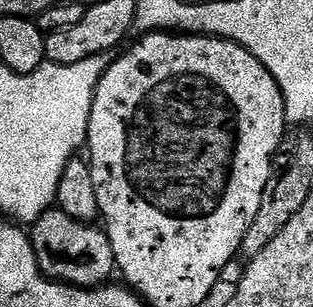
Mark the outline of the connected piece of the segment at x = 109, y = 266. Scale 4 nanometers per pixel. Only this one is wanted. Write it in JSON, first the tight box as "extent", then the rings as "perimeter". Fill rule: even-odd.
{"extent":[30,209,116,287],"perimeter":[[[50,209],[31,224],[30,238],[34,257],[41,273],[57,283],[69,283],[72,287],[99,287],[107,284],[116,271],[114,249],[108,240],[107,231],[91,223],[83,223],[70,213]]]}

